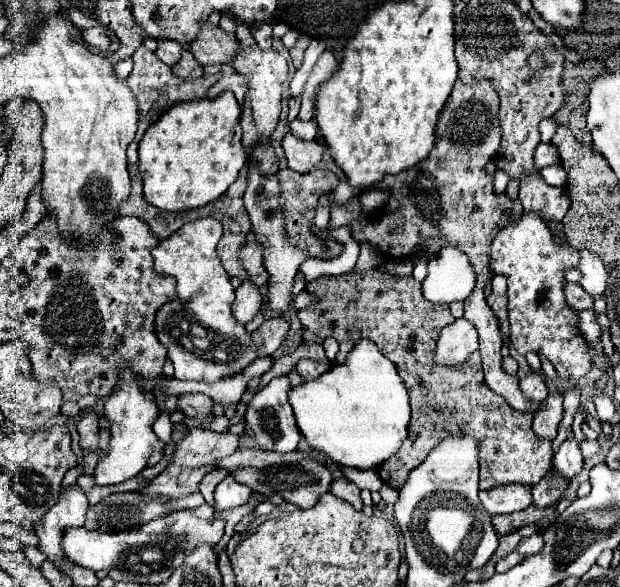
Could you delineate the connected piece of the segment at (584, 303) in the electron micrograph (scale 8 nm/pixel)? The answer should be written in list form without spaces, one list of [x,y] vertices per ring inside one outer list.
[[[570,284],[570,286],[566,286],[564,292],[566,292],[566,298],[568,298],[568,304],[574,310],[592,310],[594,298],[580,284]]]

